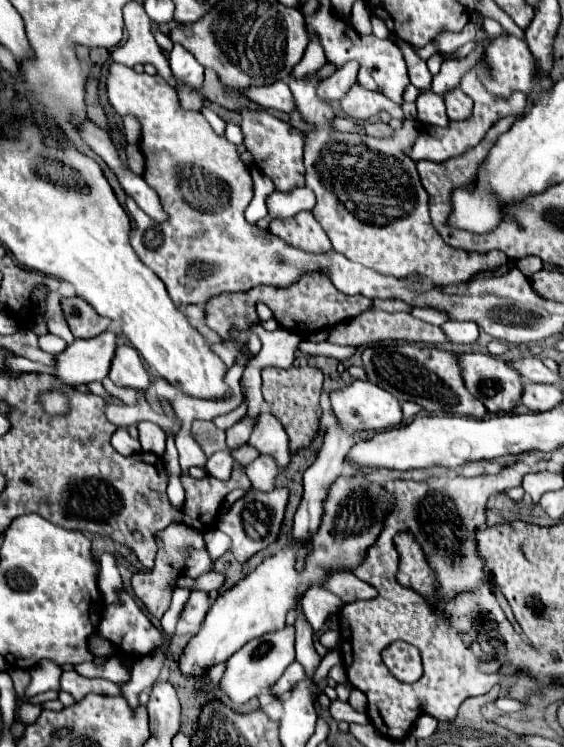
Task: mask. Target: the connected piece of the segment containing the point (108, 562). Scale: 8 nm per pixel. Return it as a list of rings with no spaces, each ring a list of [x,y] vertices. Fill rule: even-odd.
[[[105,552],[105,554],[101,554],[99,562],[101,562],[99,590],[101,590],[105,604],[113,604],[113,602],[117,602],[117,592],[123,586],[119,570],[117,570],[117,558],[115,558],[115,554]]]

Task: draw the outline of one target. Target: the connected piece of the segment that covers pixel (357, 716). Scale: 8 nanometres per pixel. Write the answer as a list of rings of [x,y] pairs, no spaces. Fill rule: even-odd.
[[[341,700],[331,702],[329,712],[331,712],[331,716],[333,716],[337,722],[345,720],[345,722],[349,722],[349,724],[351,724],[351,722],[355,722],[355,724],[369,724],[369,716],[367,716],[367,714],[355,712],[349,704],[345,704],[345,702],[341,702]]]

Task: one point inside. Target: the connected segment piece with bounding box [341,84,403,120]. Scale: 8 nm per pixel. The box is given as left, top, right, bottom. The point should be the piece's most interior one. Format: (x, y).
(360, 104)

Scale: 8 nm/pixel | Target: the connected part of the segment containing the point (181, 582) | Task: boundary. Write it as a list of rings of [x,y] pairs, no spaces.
[[[211,570],[207,574],[201,574],[197,580],[195,578],[189,578],[189,576],[181,576],[177,580],[177,586],[187,586],[191,590],[205,590],[205,592],[219,590],[223,584],[225,584],[225,574],[215,572],[215,570]]]

